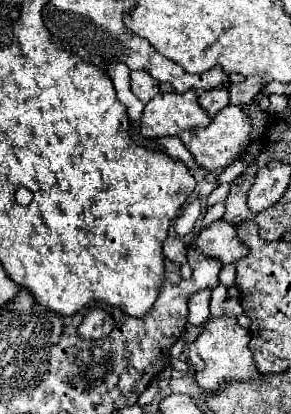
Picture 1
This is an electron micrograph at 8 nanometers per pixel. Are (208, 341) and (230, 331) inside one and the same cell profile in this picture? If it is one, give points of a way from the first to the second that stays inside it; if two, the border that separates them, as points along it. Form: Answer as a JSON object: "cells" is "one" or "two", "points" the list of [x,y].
{"cells":"one","points":[[219,333]]}

